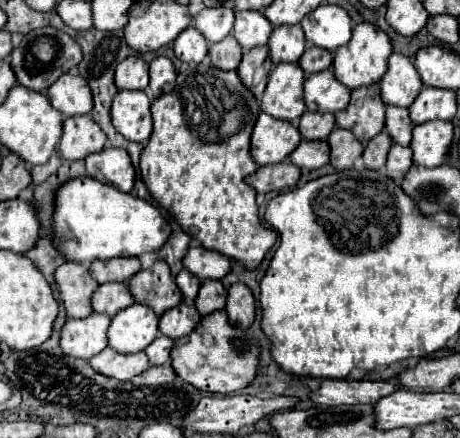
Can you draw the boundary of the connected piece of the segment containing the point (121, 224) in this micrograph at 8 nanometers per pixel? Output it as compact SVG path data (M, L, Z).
M92 177L72 179L58 189L54 227L56 227L56 233L54 233L56 249L62 251L68 257L68 261L76 261L76 263L86 263L86 261L92 263L92 261L104 261L112 257L140 257L142 253L160 251L172 233L172 227L168 219L160 213L160 209L156 209L154 205L150 205L140 197L124 193Z

